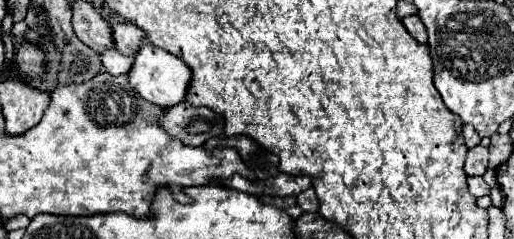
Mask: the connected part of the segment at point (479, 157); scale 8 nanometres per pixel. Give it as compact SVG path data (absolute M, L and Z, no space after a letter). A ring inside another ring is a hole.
M481 145L473 147L467 151L467 161L465 161L465 173L467 175L483 175L487 171L487 159L489 151Z

